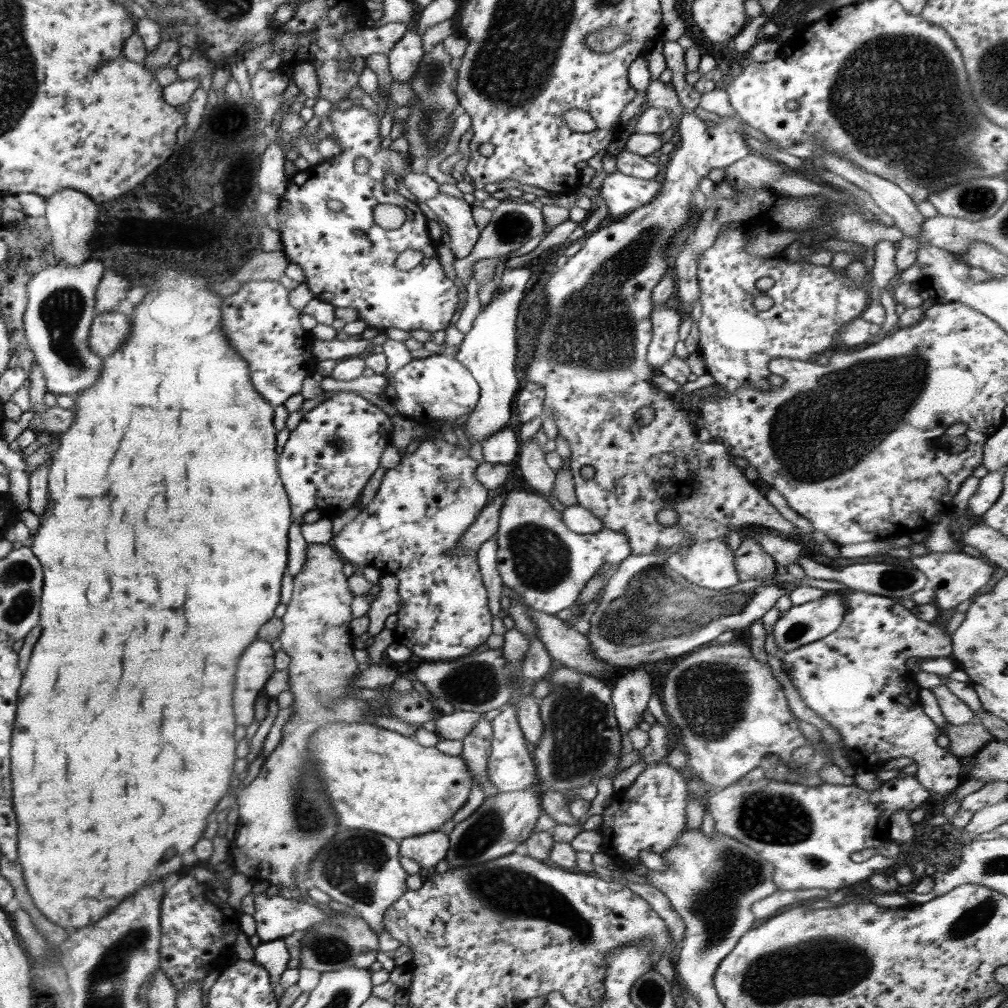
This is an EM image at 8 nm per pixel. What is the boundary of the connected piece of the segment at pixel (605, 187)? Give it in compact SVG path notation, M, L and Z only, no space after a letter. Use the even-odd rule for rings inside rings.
M620 172L608 174L599 189L609 209L609 221L624 219L634 210L656 198L661 184L656 180L640 180Z

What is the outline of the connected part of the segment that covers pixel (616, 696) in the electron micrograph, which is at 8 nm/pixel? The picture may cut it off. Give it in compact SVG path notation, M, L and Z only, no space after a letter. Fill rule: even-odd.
M632 668L616 675L611 699L622 735L629 734L644 721L652 690L652 676L646 670Z

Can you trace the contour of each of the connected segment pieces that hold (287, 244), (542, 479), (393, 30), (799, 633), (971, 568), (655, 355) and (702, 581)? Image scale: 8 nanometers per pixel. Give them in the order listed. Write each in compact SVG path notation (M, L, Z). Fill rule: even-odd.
M334 105L331 109L330 115L332 116L332 126L334 127L334 131L336 134L336 142L341 146L341 153L330 158L325 159L322 163L312 167L306 168L304 170L298 171L294 174L291 179L288 180L288 186L286 187L286 192L284 197L281 200L287 201L288 206L282 208L279 206L278 213L276 215L276 219L278 222L278 232L280 234L280 242L282 242L283 253L286 255L286 258L289 262L295 262L304 270L305 274L305 283L310 288L310 292L313 294L313 298L317 298L317 300L322 300L322 302L328 302L330 305L335 308L353 308L358 313L358 319L362 322L366 323L367 327L370 328L379 328L380 330L388 330L389 328L399 328L400 330L427 330L428 332L436 332L437 330L445 330L448 326L452 318L454 318L454 314L458 308L458 304L462 301L462 288L454 285L454 281L451 281L446 277L446 273L444 273L444 269L438 260L437 255L437 244L432 240L429 230L428 230L428 219L430 218L430 214L428 214L425 208L421 204L413 203L404 196L401 196L397 192L387 192L382 185L382 182L385 179L385 176L388 173L388 170L391 174L398 180L399 177L402 178L404 174L410 172L411 166L411 157L409 156L406 160L402 158L400 153L396 151L392 151L388 148L382 148L380 146L381 138L380 138L380 119L382 116L382 111L376 111L376 113L372 113L365 109L364 107L354 106L346 111L340 111L337 105ZM356 158L366 158L370 163L370 169L366 174L357 174L354 169L354 162L356 162ZM330 200L336 200L341 202L344 205L342 210L330 210L328 208L328 202ZM378 204L392 204L402 208L402 211L406 214L406 220L402 223L402 226L398 228L398 230L384 230L384 228L380 228L377 226L376 221L372 216L372 211L374 211L374 207ZM406 250L420 250L420 252L424 253L424 258L422 260L422 265L415 267L412 270L400 270L395 267L395 260L397 256L406 251Z
M531 438L521 444L516 459L528 486L532 486L532 490L540 492L542 497L550 499L556 474L548 467L545 457L544 448L540 447L536 438Z
M403 22L387 23L376 29L363 25L341 36L341 41L351 56L366 58L376 53L388 55L408 28Z
M826 592L825 595L806 604L792 605L785 613L781 613L774 625L774 640L780 653L791 652L804 644L811 644L832 634L842 622L847 607L842 603L845 595L842 592Z
M956 551L931 552L916 558L912 557L912 562L927 576L929 584L935 592L934 604L940 611L950 610L950 608L970 600L977 594L978 590L986 590L988 580L996 575L996 570L991 562L984 562L964 551L960 553Z
M653 306L650 318L653 337L647 350L647 361L657 370L675 354L674 345L683 321L680 314L668 306Z
M725 541L694 542L668 551L666 564L686 580L710 590L722 590L739 583L735 552Z

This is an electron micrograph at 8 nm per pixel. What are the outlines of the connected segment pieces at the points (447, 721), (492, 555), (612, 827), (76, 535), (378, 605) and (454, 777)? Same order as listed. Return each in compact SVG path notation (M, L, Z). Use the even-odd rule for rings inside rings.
M502 709L490 710L486 714L457 710L453 714L442 714L434 721L435 732L440 739L461 741L467 734L470 734L474 725L482 717L486 717L491 722L500 712L502 712Z
M494 536L483 542L476 553L479 571L487 590L489 611L493 615L500 612L500 594L502 594L502 588L504 588L498 572L497 552L497 538Z
M657 720L654 725L650 725L649 742L639 750L642 757L641 761L646 762L646 769L638 775L638 778L632 782L629 788L616 793L612 798L612 802L606 805L602 815L602 822L598 828L598 832L602 837L601 848L618 866L623 866L624 870L632 869L636 864L640 863L639 854L641 850L649 850L654 854L662 854L671 846L679 843L681 832L687 828L686 823L686 805L690 798L688 785L684 779L683 773L670 767L664 762L664 758L670 753L668 749L667 729Z
M166 263L166 266L160 267L153 277L154 285L145 294L144 299L136 305L134 314L129 318L131 326L129 337L116 352L103 359L100 378L75 399L75 419L72 420L70 428L66 432L58 435L61 440L60 446L52 456L48 473L47 505L44 514L39 516L40 526L34 534L30 547L43 568L43 593L41 594L41 609L39 610L39 625L42 628L42 636L38 638L38 642L32 650L30 664L23 674L18 691L15 729L11 736L9 757L11 758L13 807L18 825L17 860L22 867L29 895L32 897L36 908L50 922L65 928L68 932L95 924L112 912L124 898L128 898L132 892L136 892L140 886L156 882L156 880L164 880L166 874L178 872L183 866L180 856L186 850L190 850L203 837L206 818L212 814L218 802L227 796L231 784L230 774L233 772L234 761L237 758L237 741L234 739L234 731L237 726L234 720L234 708L232 708L234 672L238 668L238 660L240 660L242 652L258 638L257 634L260 627L274 616L274 610L276 610L276 606L281 599L281 580L287 570L289 545L287 534L293 518L289 496L282 484L276 462L278 456L276 453L276 435L278 430L273 423L275 408L267 400L264 400L263 396L254 388L250 380L248 363L231 347L231 342L225 335L225 328L221 325L224 298L216 295L214 291L208 290L206 282L198 284L198 276L202 278L202 275L196 274L196 272L190 274L190 271L181 267L176 269L172 267L172 263ZM162 618L166 622L178 620L182 624L148 624L148 622L162 622Z
M393 574L381 575L379 580L381 589L376 595L376 600L372 602L370 610L367 612L370 619L369 629L367 630L371 635L377 635L382 632L384 622L390 614L397 614L400 606L398 605L398 578Z
M330 723L314 732L309 740L309 757L318 762L324 790L338 814L340 824L364 828L389 836L397 842L438 830L466 804L472 780L466 763L459 756L448 756L436 747L418 744L413 737L386 730L370 723Z

